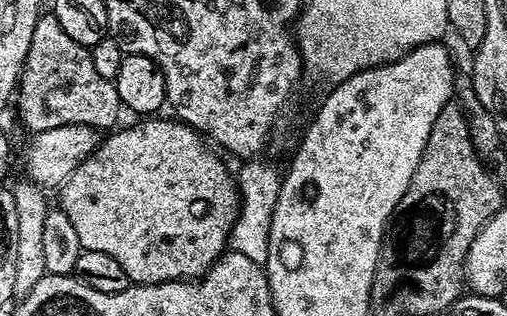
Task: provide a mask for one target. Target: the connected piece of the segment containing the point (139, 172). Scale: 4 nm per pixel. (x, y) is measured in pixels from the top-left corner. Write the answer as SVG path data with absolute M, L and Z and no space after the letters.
M149 118L144 121L142 128L125 128L122 132L113 130L109 136L100 141L97 149L78 166L67 178L67 182L59 189L59 207L65 211L67 218L75 225L75 231L84 250L99 250L99 254L111 254L127 270L127 278L133 284L158 284L168 280L187 280L190 278L200 278L205 275L205 271L221 259L229 244L229 235L233 233L233 227L237 221L237 216L241 213L241 193L237 190L237 182L234 173L229 173L229 168L216 156L218 153L203 139L201 133L187 124L182 124L176 118L169 120L157 120L161 118Z

